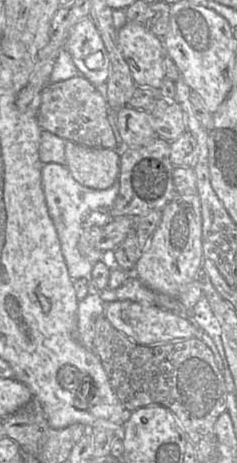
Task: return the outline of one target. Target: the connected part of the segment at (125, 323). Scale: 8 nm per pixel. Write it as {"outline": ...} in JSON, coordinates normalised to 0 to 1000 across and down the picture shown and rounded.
{"outline":[[[561,650],[447,652],[439,683],[468,702],[557,737],[629,745],[734,732],[840,730],[844,713],[802,689],[654,659],[608,659]]]}

